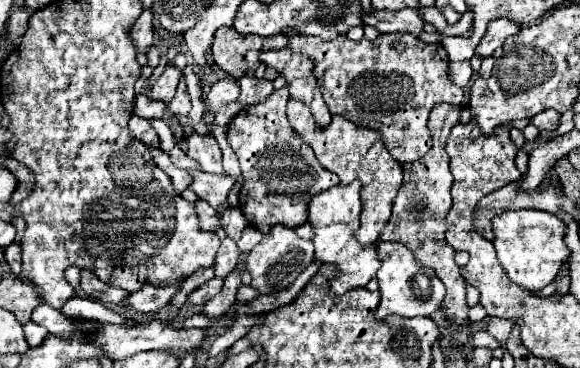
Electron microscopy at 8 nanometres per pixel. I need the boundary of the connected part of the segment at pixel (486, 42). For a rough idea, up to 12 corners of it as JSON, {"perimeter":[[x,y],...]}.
{"perimeter":[[494,19],[476,47],[476,55],[490,57],[522,25]]}

